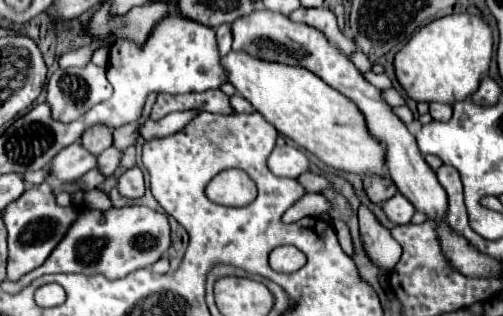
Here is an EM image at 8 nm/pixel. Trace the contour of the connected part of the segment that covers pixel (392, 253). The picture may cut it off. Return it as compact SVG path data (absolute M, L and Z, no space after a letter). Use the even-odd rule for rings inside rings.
M359 206L359 230L371 260L385 272L391 272L401 258L401 246L391 238L389 228L385 228L377 216L367 208Z

